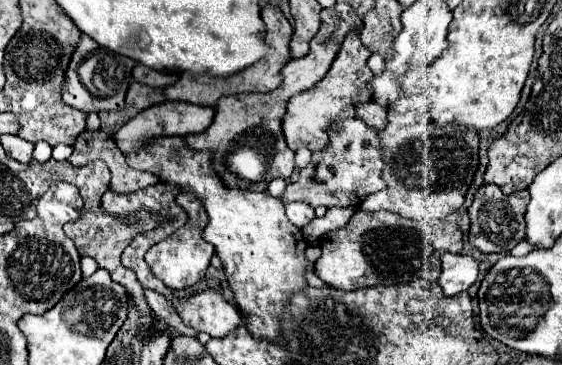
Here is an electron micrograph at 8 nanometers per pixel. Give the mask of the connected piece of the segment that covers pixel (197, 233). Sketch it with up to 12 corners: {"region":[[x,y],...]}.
{"region":[[193,193],[177,201],[189,221],[145,255],[173,291],[205,277],[215,249],[207,213]]}

